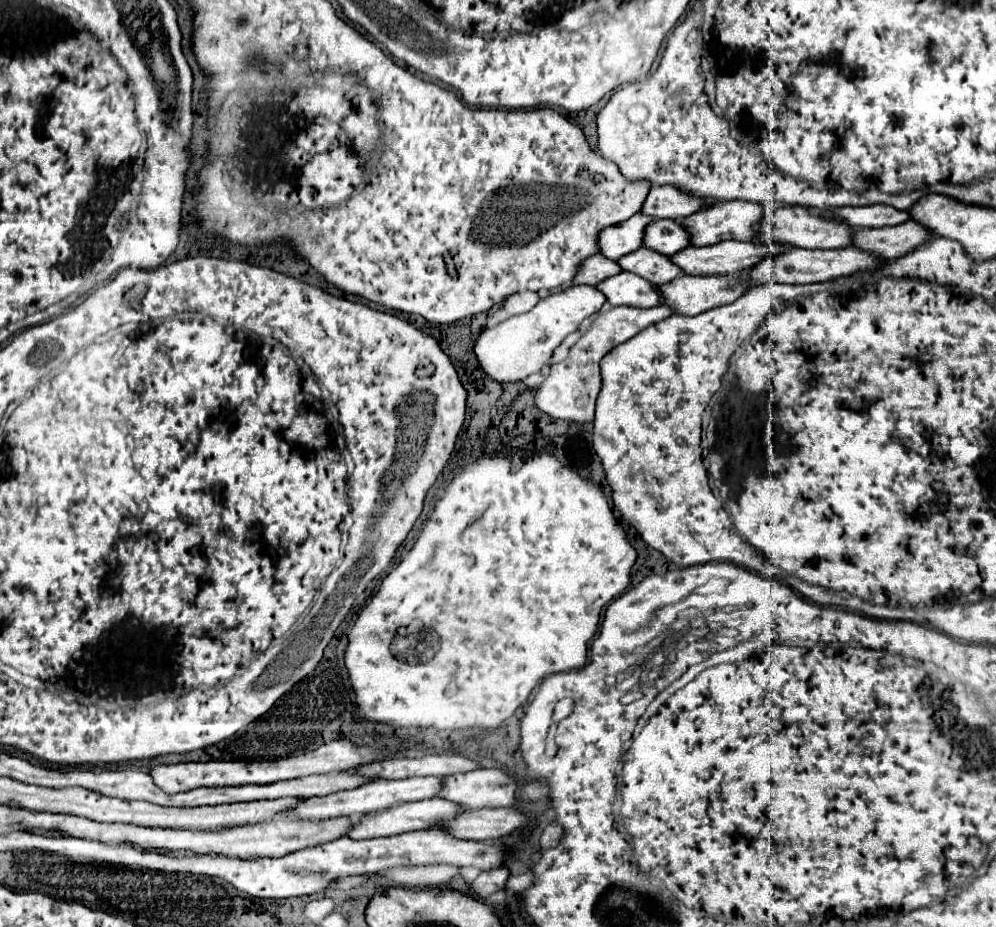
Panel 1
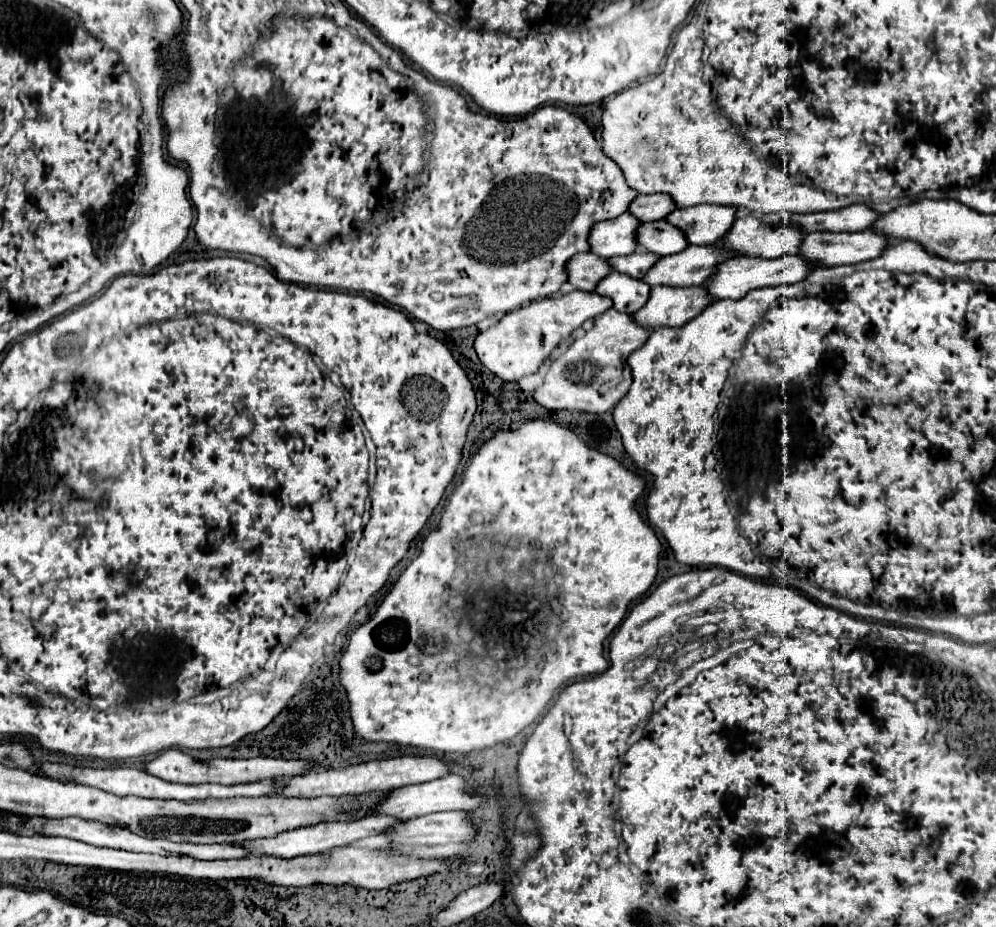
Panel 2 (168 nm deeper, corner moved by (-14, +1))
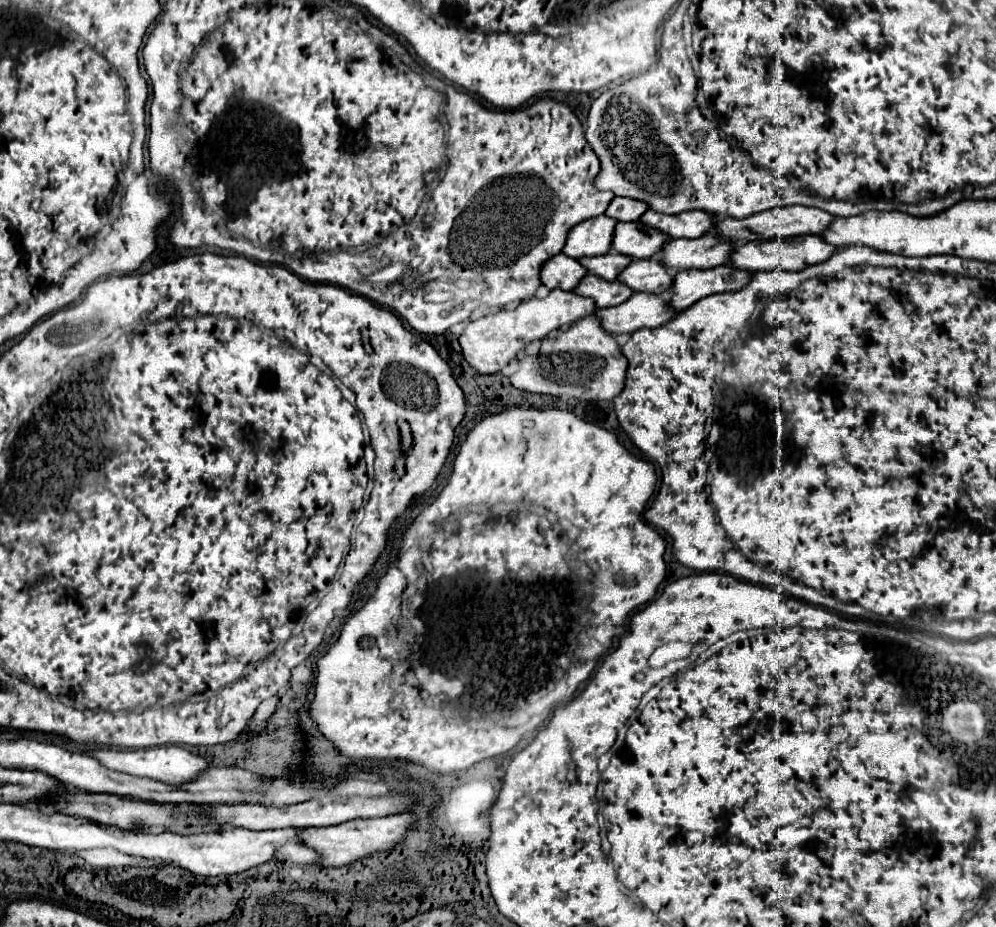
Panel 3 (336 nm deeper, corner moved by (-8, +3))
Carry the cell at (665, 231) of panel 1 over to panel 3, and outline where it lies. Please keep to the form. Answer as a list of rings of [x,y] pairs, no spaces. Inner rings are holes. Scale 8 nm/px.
[[[619,222],[615,226],[613,248],[619,254],[647,260],[653,258],[661,246],[665,246],[665,240],[669,240],[667,234],[647,228],[643,222]]]

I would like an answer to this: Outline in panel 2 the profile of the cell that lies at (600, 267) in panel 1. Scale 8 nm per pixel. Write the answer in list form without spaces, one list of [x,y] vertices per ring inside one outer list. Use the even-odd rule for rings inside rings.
[[[587,252],[575,254],[567,260],[567,282],[577,290],[593,290],[603,276],[607,276],[611,268],[607,268],[607,260]]]

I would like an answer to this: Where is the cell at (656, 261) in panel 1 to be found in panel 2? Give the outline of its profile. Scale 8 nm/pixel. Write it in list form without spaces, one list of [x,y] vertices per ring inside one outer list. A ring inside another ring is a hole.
[[[637,250],[637,252],[627,254],[627,256],[613,256],[607,262],[609,262],[611,270],[615,270],[615,272],[627,274],[631,278],[641,278],[643,272],[647,272],[647,268],[651,268],[651,264],[655,264],[657,258],[659,256],[651,256],[649,252]]]

